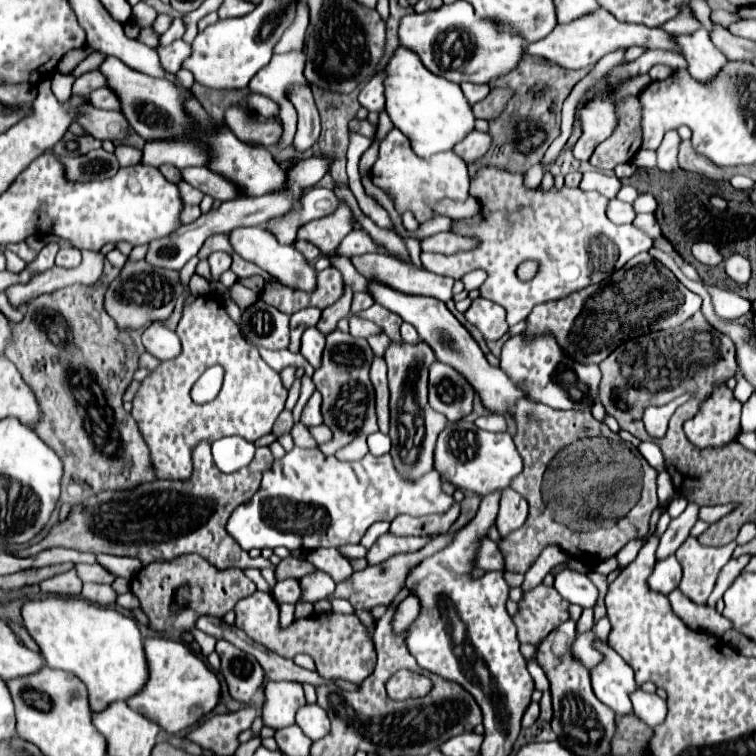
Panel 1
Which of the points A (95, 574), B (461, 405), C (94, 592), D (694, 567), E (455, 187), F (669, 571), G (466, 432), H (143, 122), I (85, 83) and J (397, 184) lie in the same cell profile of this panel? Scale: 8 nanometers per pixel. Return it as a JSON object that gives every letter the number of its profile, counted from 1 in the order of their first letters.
{"A":1,"B":2,"C":3,"D":4,"E":5,"F":6,"G":7,"H":8,"I":9,"J":5}

